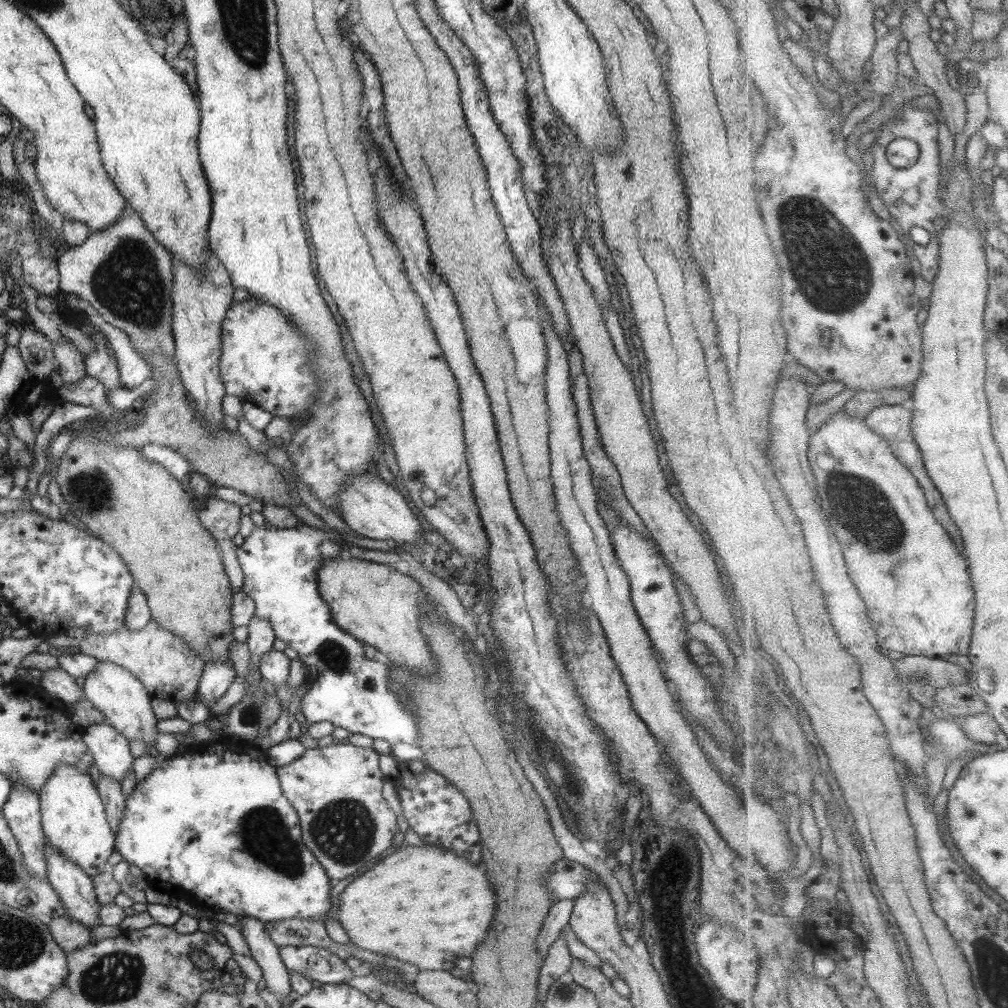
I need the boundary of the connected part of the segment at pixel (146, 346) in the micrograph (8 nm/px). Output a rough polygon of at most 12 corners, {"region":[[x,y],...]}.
{"region":[[128,201],[55,261],[142,358],[173,356],[173,256]]}

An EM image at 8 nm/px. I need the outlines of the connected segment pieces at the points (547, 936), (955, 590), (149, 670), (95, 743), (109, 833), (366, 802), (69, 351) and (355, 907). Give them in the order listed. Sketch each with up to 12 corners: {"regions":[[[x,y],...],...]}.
{"regions":[[[573,899],[550,907],[536,941],[543,961],[569,923]],[[842,410],[809,457],[883,648],[969,656],[971,562]],[[154,621],[44,641],[132,672],[152,697],[190,701],[205,666]],[[104,722],[83,741],[101,774],[121,784],[133,766],[129,740]],[[56,765],[38,795],[50,845],[91,877],[115,832],[89,773]],[[349,741],[277,767],[333,882],[392,846],[379,753]],[[72,339],[53,343],[63,386],[87,375],[85,356]],[[404,846],[346,886],[357,947],[448,971],[496,908],[476,864]]]}

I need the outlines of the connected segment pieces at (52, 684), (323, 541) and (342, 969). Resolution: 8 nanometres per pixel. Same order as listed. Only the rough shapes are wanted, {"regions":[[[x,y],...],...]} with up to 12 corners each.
{"regions":[[[61,667],[42,672],[37,680],[50,697],[71,706],[83,687]],[[299,522],[236,549],[254,616],[298,653],[308,724],[417,745],[390,669],[316,571],[353,545]],[[281,946],[290,971],[322,984],[354,977],[345,959],[317,946]]]}

